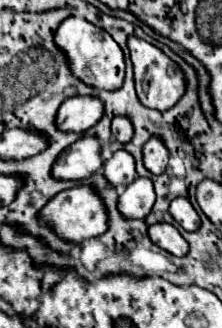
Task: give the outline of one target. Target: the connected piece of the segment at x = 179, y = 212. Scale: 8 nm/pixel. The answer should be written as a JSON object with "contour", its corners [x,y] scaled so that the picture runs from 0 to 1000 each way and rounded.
{"contour":[[[802,601],[766,619],[766,649],[838,704],[883,704],[901,692],[901,655],[838,601]]]}

